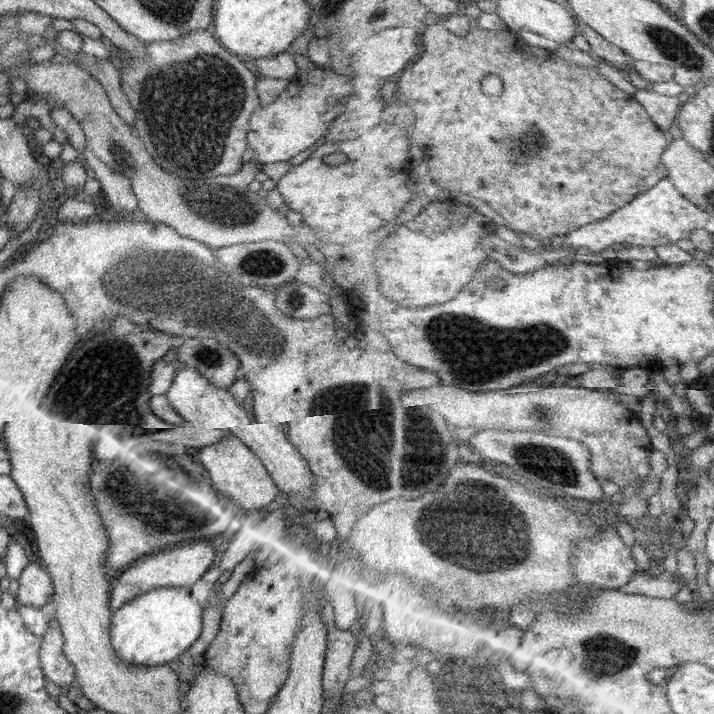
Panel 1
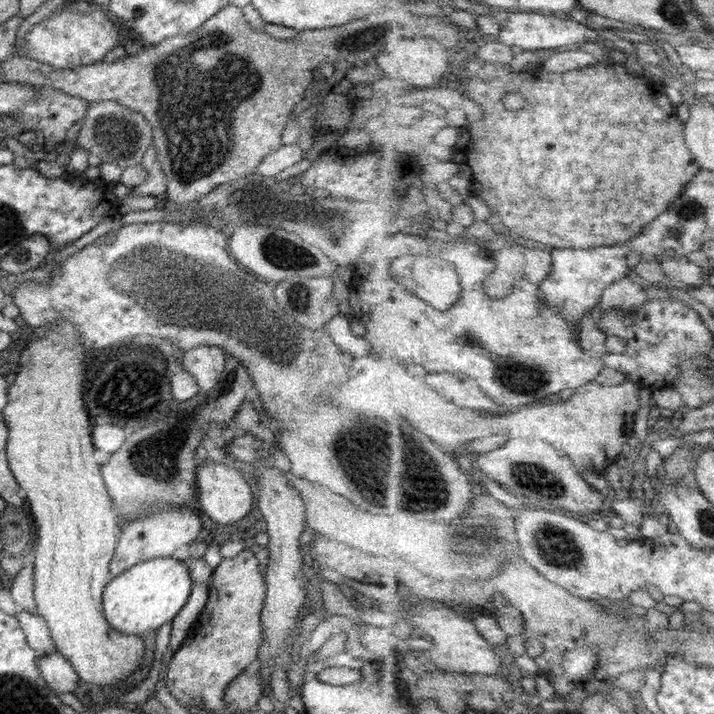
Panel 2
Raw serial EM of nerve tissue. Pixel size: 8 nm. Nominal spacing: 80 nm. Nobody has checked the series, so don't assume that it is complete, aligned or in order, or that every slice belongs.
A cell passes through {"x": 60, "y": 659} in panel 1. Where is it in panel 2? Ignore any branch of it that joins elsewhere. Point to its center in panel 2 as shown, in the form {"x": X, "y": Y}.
{"x": 54, "y": 670}

